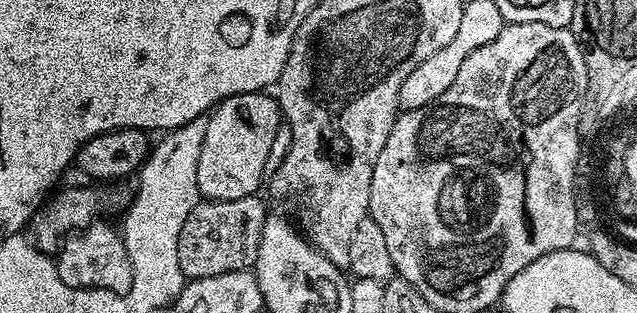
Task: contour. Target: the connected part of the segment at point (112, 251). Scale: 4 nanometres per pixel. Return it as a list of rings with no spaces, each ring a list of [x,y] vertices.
[[[93,222],[87,228],[67,237],[55,257],[56,269],[75,288],[104,288],[108,292],[128,292],[134,282],[134,270],[124,245],[124,237],[105,222]]]

